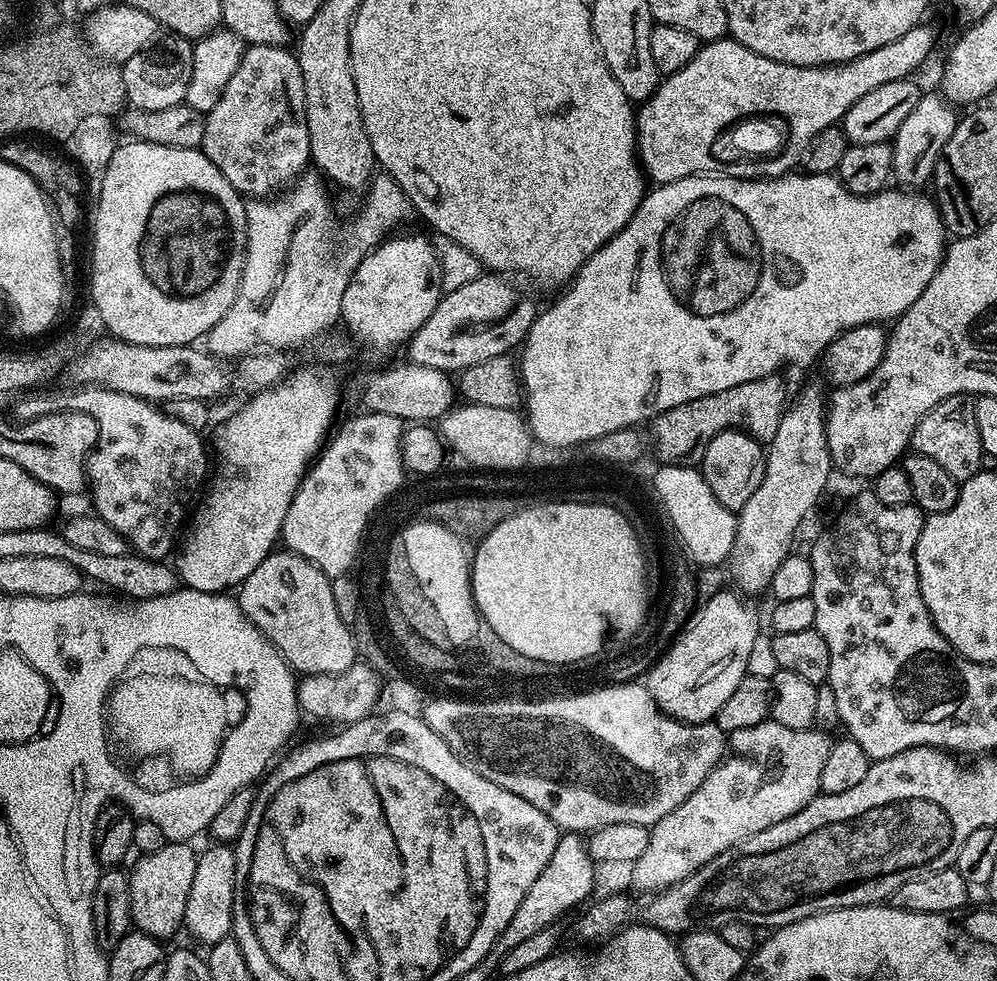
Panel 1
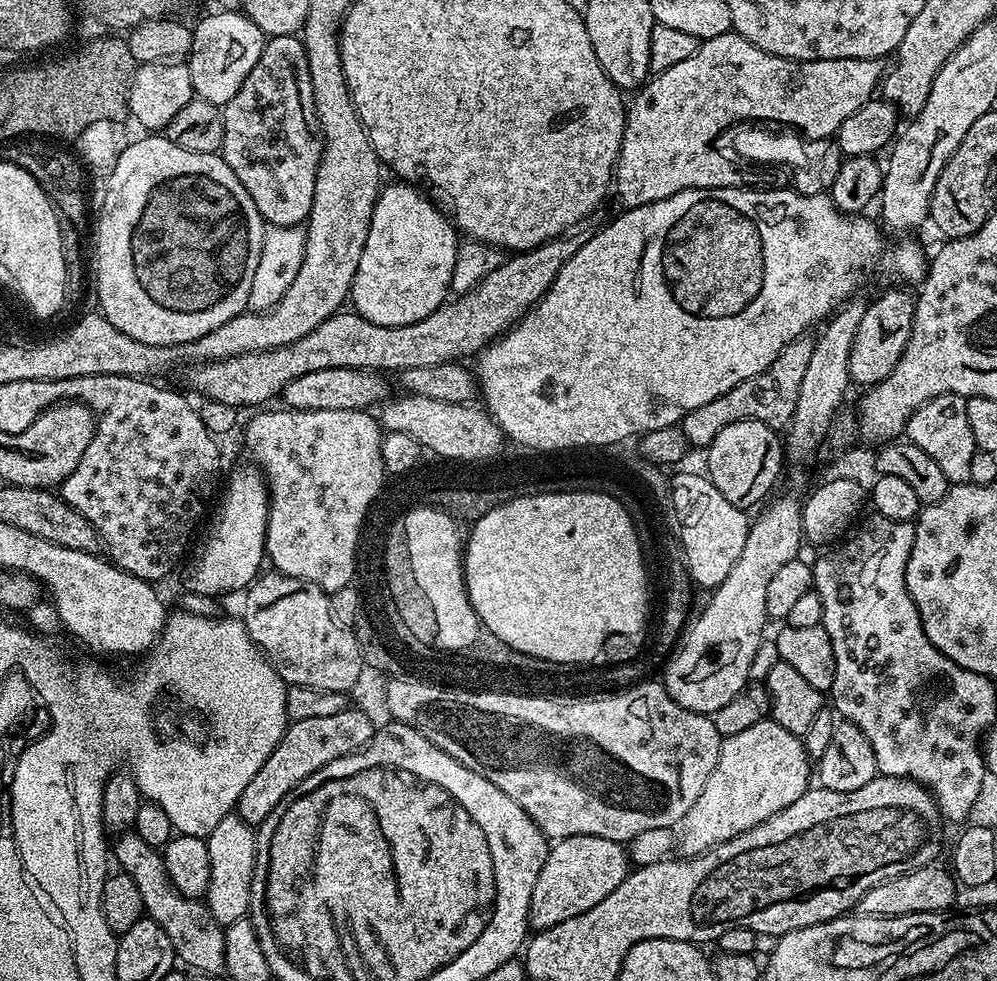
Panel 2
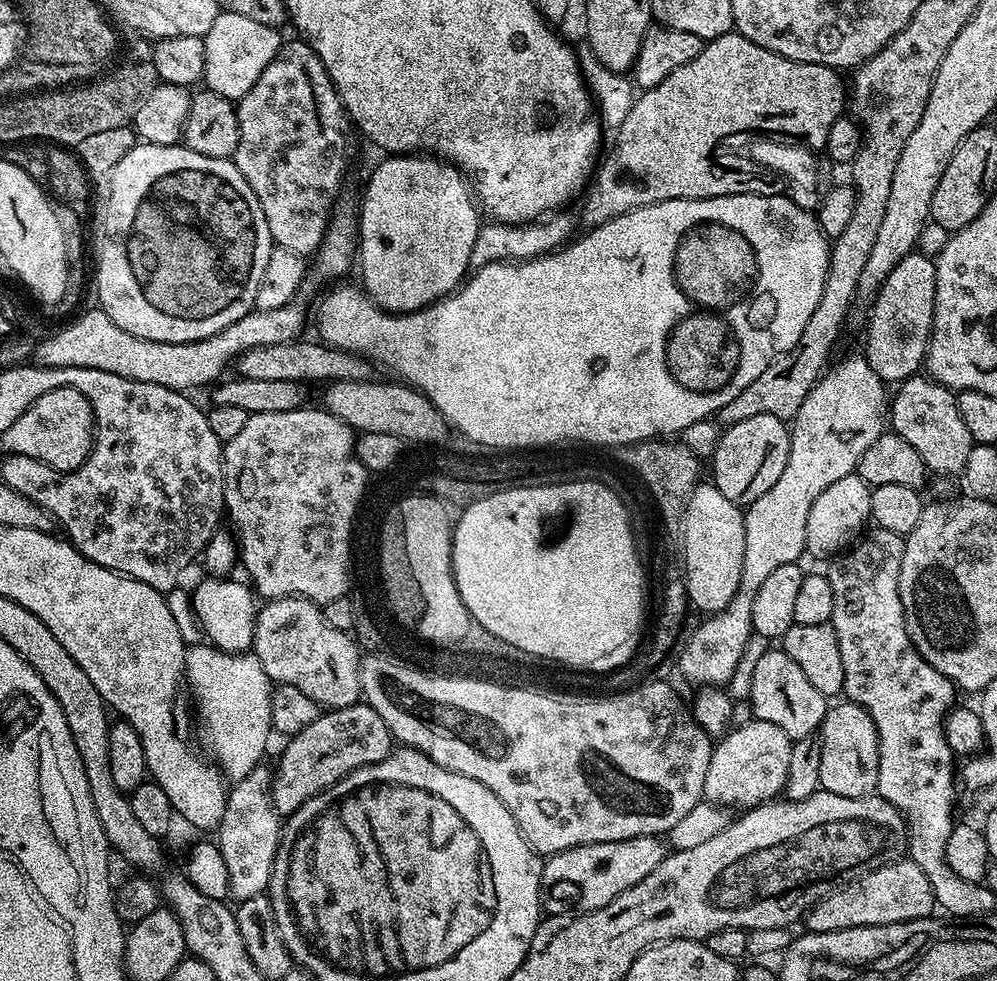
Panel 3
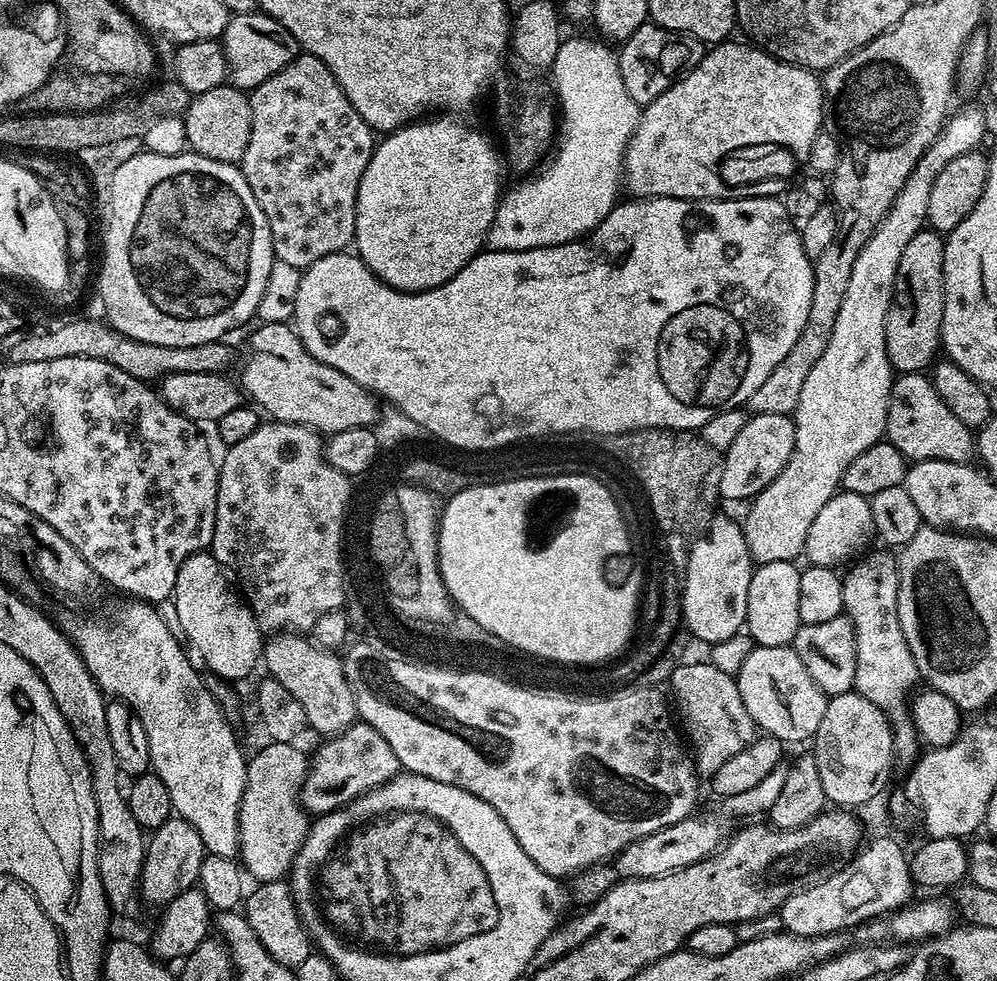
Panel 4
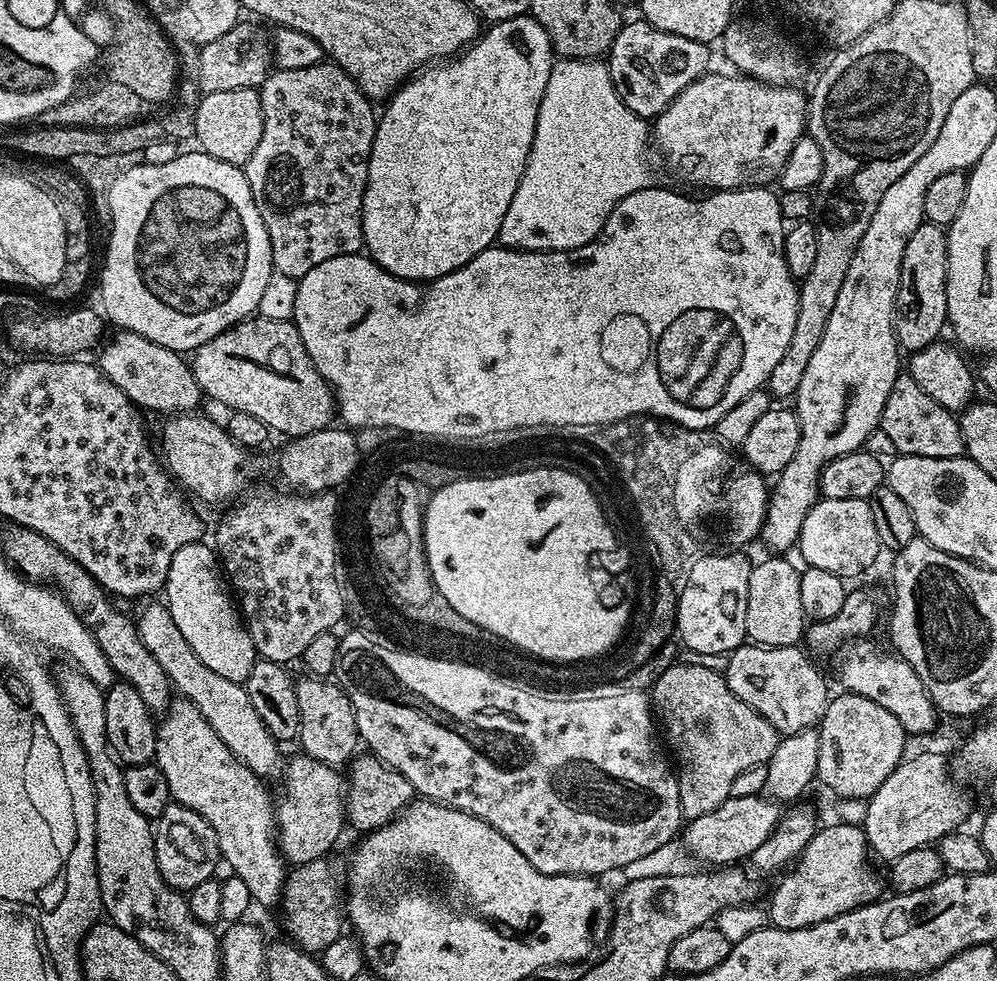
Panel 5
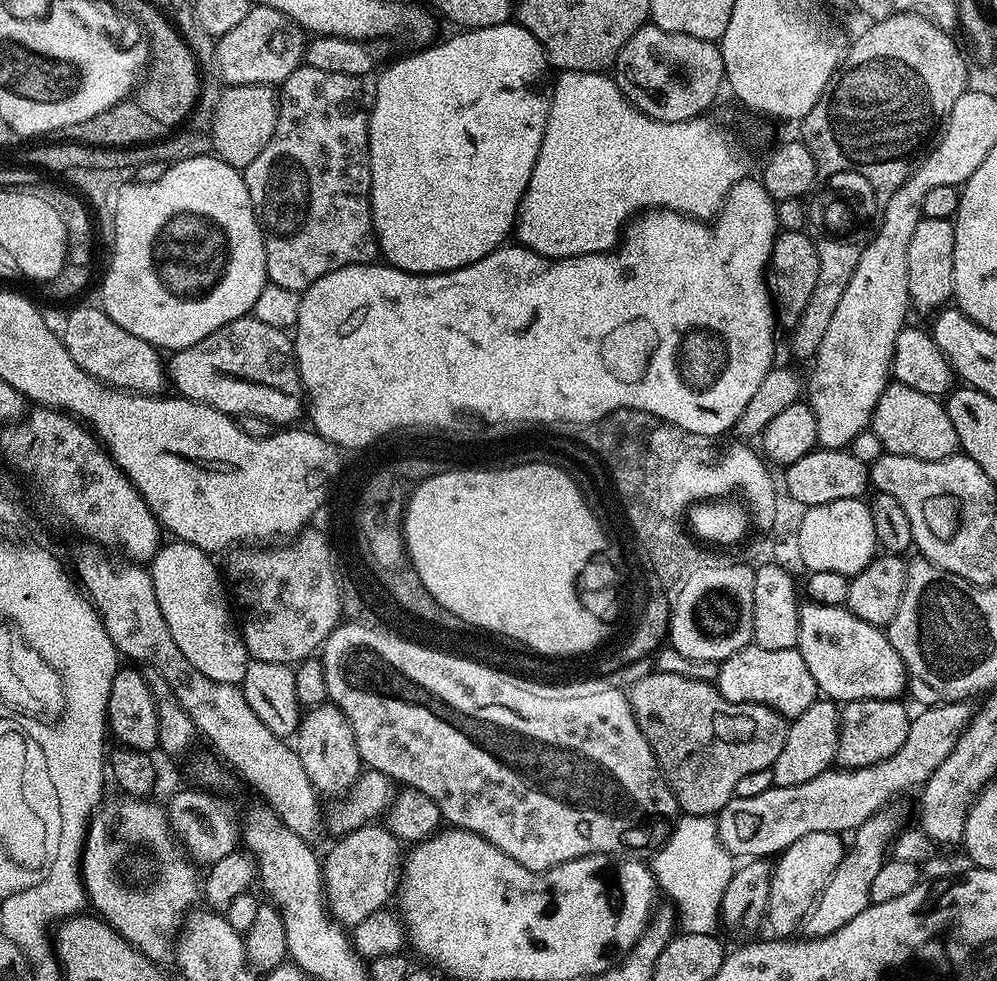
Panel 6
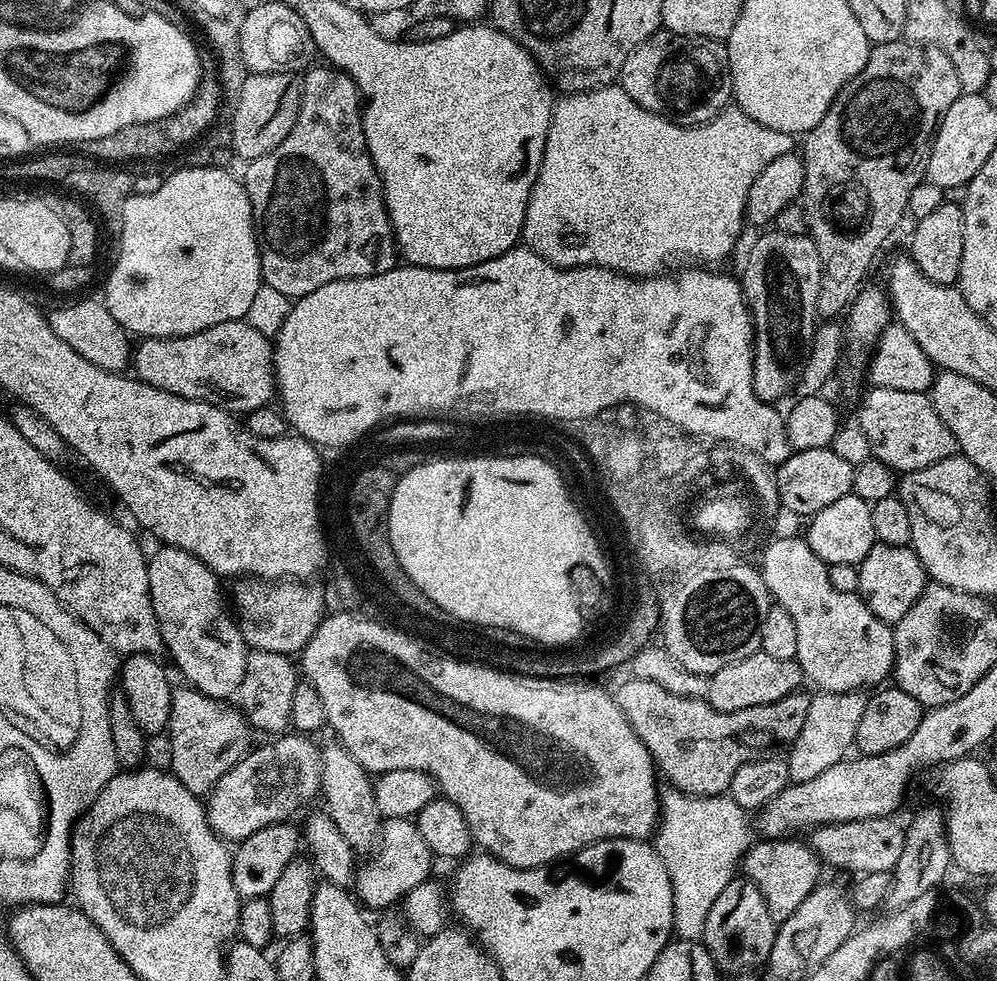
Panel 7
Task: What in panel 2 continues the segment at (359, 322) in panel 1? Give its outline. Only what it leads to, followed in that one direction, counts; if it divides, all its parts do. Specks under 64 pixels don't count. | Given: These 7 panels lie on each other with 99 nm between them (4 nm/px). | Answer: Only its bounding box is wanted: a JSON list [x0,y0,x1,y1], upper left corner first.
[350,182,460,326]

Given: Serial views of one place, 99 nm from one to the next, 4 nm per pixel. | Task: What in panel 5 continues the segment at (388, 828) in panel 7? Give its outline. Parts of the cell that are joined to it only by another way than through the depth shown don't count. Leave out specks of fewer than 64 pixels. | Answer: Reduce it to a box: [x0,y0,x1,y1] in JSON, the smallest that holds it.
[282,858,346,954]

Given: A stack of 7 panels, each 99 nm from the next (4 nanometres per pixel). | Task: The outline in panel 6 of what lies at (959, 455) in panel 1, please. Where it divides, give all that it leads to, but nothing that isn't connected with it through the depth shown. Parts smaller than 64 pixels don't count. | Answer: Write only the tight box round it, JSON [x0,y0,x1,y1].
[870,382,961,460]

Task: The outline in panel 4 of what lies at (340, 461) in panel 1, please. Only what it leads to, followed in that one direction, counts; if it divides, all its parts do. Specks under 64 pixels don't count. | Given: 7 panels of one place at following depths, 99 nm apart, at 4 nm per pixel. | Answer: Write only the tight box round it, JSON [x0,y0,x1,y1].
[210,422,348,634]

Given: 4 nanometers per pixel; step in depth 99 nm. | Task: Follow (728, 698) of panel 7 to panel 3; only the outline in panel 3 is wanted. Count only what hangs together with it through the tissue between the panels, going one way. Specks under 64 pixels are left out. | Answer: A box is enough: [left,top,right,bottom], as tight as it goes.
[746,650,830,741]

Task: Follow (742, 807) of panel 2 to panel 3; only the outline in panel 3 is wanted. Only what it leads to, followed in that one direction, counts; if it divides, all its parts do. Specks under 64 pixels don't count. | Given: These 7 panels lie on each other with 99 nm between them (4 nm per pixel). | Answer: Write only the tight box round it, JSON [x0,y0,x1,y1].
[703,718,792,810]

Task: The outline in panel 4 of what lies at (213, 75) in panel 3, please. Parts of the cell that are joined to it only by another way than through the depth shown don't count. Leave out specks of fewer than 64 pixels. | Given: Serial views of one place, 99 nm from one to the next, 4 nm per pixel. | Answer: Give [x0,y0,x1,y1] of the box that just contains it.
[222,10,298,90]

